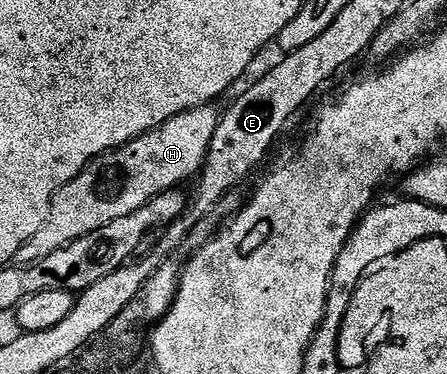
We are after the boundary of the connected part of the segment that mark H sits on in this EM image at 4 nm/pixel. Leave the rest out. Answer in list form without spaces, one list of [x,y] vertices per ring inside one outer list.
[[[199,105],[196,109],[174,115],[166,123],[162,123],[162,127],[90,162],[73,181],[66,183],[66,187],[58,191],[58,195],[54,195],[54,203],[50,207],[50,215],[46,215],[46,223],[42,223],[42,231],[38,231],[38,235],[34,235],[34,239],[30,239],[30,243],[26,243],[22,251],[18,251],[16,261],[21,265],[29,265],[31,261],[50,255],[50,251],[64,249],[74,243],[74,239],[82,239],[82,235],[98,231],[98,227],[106,227],[106,223],[114,223],[114,219],[122,219],[138,211],[138,207],[150,203],[150,199],[154,199],[159,193],[177,188],[184,183],[180,181],[186,180],[187,177],[195,178],[204,166],[210,139],[214,139],[214,131],[221,119],[221,114],[215,113],[214,110],[212,105]]]

